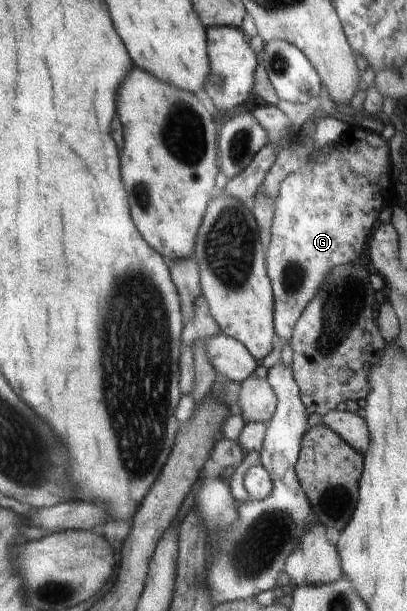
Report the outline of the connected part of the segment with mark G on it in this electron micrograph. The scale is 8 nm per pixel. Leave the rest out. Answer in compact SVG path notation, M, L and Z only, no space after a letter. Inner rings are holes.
M348 127L335 144L325 149L322 158L305 163L282 182L279 198L273 206L274 217L268 259L269 276L276 300L276 324L282 345L293 338L293 329L301 314L326 284L326 275L336 265L354 263L366 245L366 237L384 207L384 195L390 191L388 145L380 134L360 127Z

